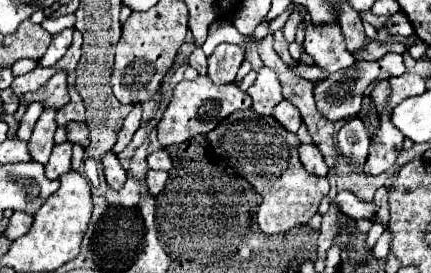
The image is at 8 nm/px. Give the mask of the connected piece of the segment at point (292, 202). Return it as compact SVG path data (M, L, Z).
M252 108L234 112L208 134L212 150L240 176L244 176L264 198L258 208L258 224L264 234L280 234L294 226L306 224L318 212L320 200L328 194L328 178L312 176L304 170L298 158L300 140L296 134L280 128L272 116L256 116Z

